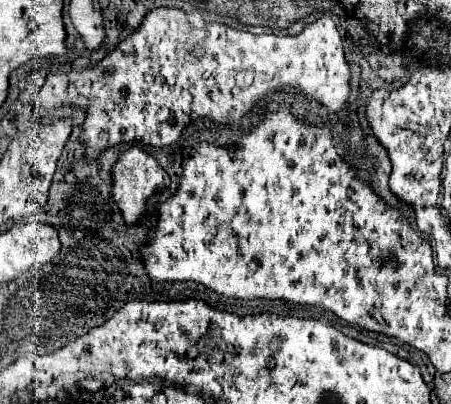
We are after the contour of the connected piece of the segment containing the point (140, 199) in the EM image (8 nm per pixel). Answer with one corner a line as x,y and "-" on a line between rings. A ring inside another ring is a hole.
134,145
118,155
118,161
112,169
112,197
114,197
116,205
120,207
122,217
128,225
136,223
144,215
146,199
150,199
158,189
164,189
168,185
170,185
168,173
162,169
162,165
152,155
148,155
140,147

